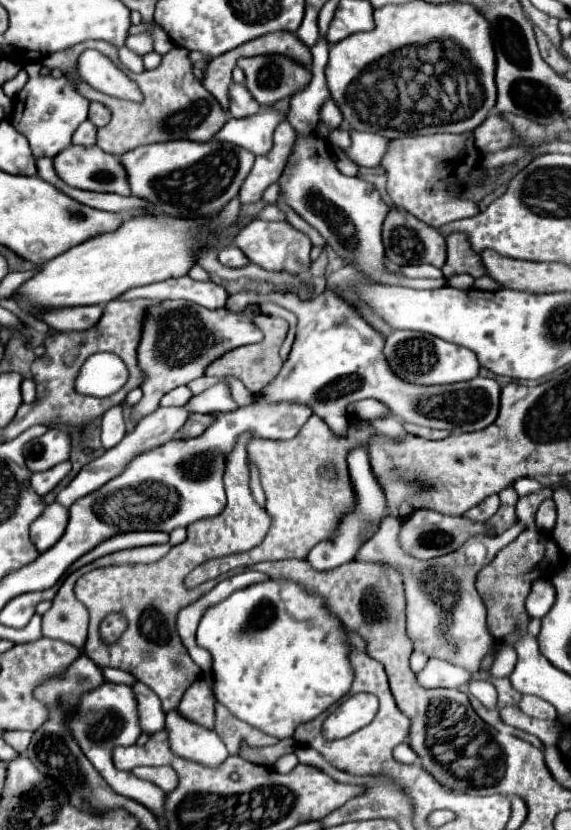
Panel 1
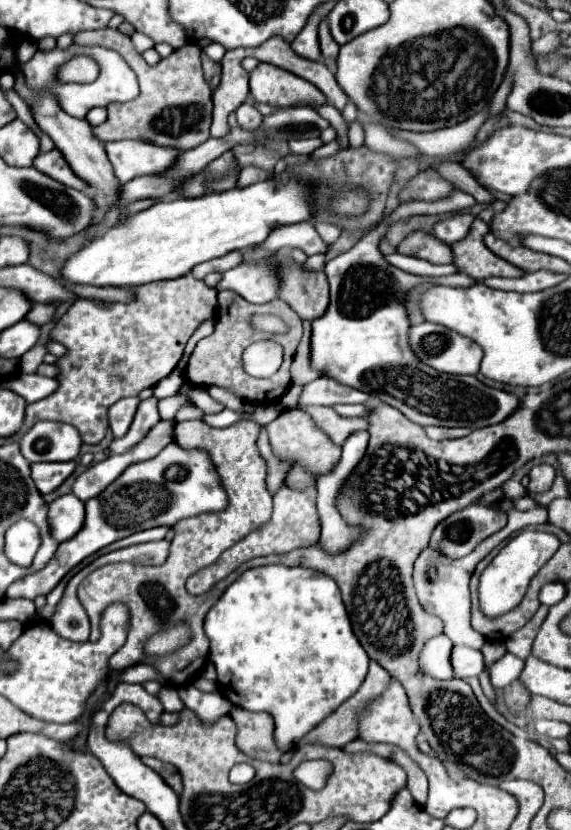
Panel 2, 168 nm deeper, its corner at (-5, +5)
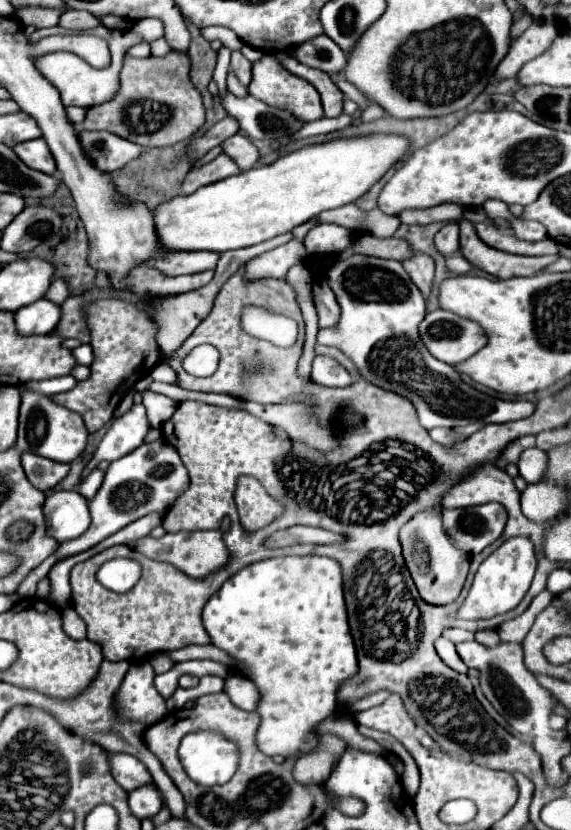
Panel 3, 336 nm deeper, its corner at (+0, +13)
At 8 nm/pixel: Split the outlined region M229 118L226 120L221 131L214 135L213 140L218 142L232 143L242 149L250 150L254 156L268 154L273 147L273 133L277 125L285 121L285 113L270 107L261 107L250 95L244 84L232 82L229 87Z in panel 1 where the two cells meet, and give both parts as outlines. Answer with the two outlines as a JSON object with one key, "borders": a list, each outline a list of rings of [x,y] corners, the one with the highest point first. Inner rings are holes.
{"borders":[[[[232,82],[229,87],[229,118],[244,119],[260,112],[261,106],[250,95],[244,84]]],[[[272,106],[261,107],[260,112],[253,117],[228,118],[213,140],[232,143],[250,150],[254,156],[262,156],[272,150],[274,130],[282,121],[285,121],[285,113],[278,112]]]]}

